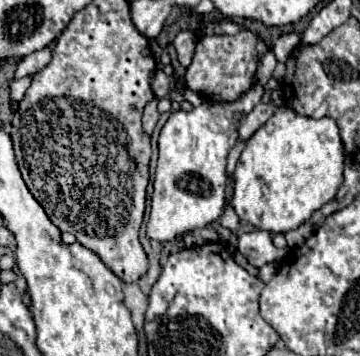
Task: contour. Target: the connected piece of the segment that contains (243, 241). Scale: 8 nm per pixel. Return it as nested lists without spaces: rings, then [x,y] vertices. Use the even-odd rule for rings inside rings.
[[[250,231],[238,237],[238,251],[248,259],[250,265],[262,267],[266,263],[286,257],[288,249],[276,249],[268,231]]]

